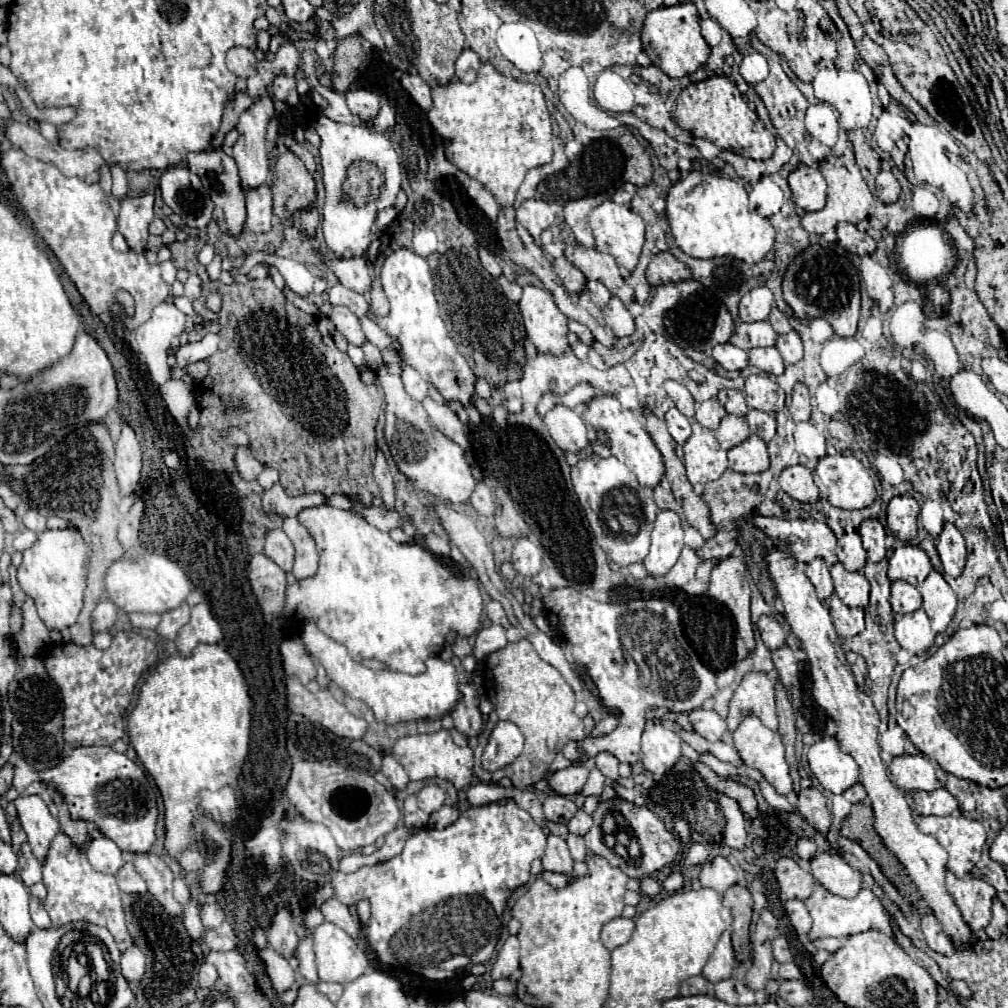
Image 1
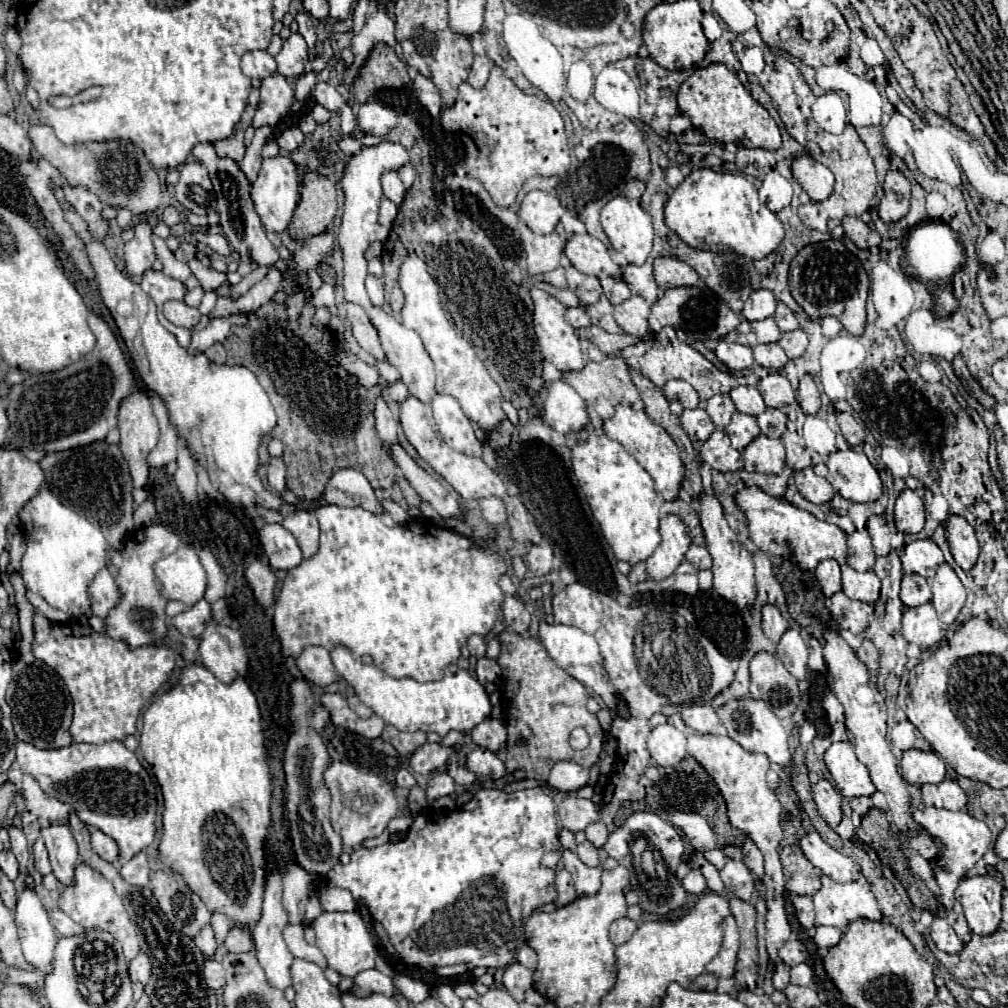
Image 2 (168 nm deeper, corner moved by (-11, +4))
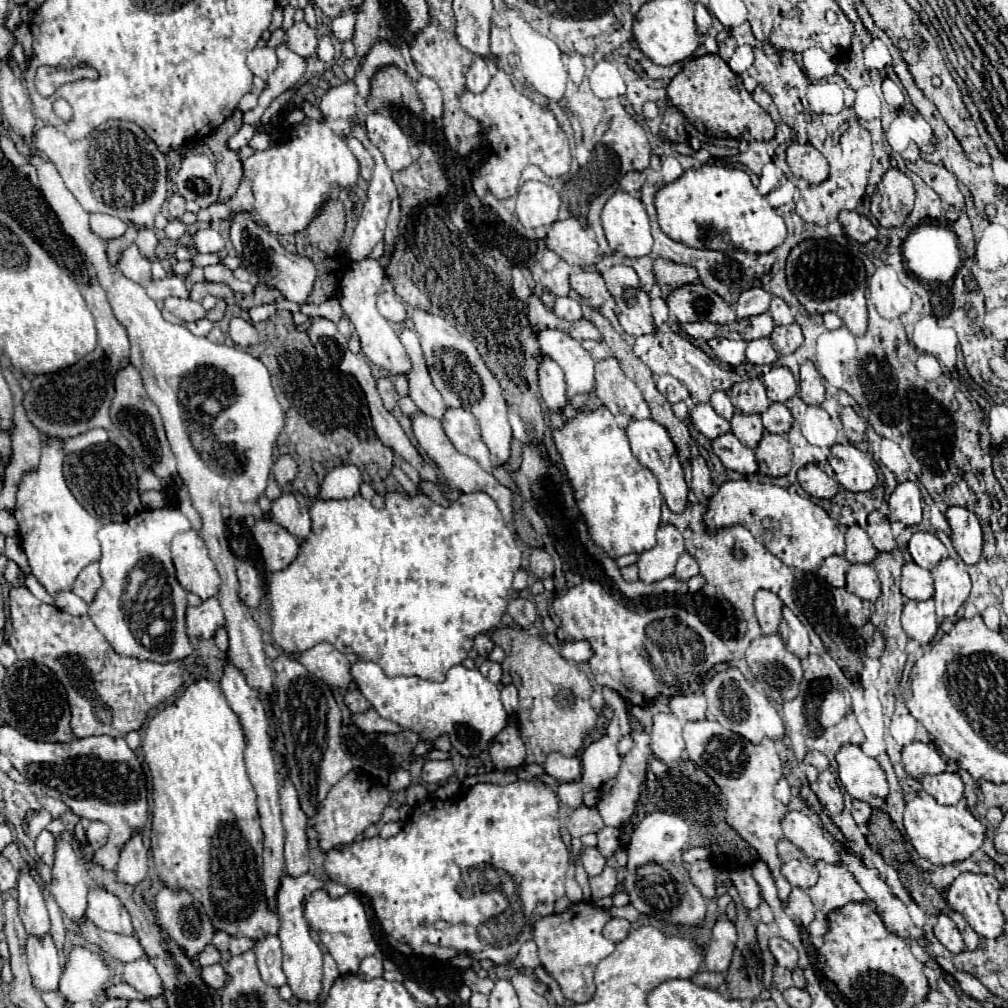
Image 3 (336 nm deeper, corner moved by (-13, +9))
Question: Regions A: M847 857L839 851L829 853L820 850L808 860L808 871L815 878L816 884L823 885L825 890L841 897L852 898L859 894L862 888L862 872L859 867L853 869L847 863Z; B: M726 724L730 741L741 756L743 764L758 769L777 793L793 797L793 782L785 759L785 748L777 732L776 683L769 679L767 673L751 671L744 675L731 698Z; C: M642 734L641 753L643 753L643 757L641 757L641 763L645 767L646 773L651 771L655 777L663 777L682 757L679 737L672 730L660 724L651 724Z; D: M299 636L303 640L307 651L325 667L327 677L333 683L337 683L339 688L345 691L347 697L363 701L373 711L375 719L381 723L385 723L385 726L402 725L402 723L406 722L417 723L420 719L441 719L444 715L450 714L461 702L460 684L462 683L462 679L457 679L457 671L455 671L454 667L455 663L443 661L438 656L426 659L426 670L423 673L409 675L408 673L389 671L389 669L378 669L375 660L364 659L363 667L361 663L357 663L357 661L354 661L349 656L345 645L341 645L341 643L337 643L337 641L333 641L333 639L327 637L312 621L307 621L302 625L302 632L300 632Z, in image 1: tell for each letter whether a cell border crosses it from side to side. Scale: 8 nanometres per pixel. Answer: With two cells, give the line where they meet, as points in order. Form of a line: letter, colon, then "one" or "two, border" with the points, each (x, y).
A: one
B: two, border (776, 731), (766, 726), (753, 714), (749, 714), (737, 725), (730, 735)
C: one
D: one

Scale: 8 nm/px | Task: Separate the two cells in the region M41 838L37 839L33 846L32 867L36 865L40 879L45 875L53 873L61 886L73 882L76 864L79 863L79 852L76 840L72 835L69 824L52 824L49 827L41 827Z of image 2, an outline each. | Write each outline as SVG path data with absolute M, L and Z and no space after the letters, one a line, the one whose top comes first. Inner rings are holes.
M69 824L41 827L40 834L56 879L61 886L72 883L79 852Z
M39 838L33 843L34 855L32 855L32 867L36 865L36 869L38 869L38 873L40 879L42 879L45 875L53 873L49 856L46 850L46 845L43 839Z

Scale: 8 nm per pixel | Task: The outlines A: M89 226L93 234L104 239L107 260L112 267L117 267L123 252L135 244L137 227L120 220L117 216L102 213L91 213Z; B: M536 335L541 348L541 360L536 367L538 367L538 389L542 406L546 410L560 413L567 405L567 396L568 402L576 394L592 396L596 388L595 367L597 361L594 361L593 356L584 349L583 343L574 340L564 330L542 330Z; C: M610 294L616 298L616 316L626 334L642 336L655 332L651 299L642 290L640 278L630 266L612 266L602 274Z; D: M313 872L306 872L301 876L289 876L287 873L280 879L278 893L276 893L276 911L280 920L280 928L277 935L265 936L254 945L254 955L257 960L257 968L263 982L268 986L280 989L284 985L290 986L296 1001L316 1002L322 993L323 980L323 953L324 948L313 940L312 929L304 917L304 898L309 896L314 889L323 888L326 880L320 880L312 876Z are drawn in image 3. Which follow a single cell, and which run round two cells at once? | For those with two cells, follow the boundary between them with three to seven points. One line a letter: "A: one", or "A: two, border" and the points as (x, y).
A: two, border (128, 224), (120, 235), (104, 239)
B: two, border (541, 353), (545, 353), (561, 370), (565, 381), (566, 396)
C: two, border (640, 287), (628, 287), (617, 299)
D: two, border (277, 935), (282, 953), (281, 969), (287, 984)

